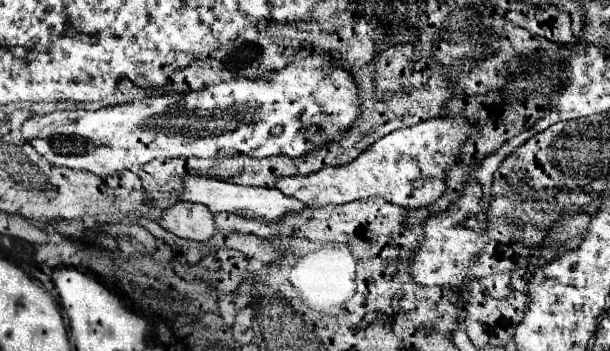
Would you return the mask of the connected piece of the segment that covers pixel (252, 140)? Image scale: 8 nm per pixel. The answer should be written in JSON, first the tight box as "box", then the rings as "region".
{"box":[23,52,359,176],"region":[[[313,52],[311,56],[307,58],[301,58],[299,62],[295,64],[289,64],[287,68],[279,70],[279,72],[271,72],[269,76],[263,76],[259,80],[247,80],[247,78],[239,78],[239,80],[233,80],[233,82],[225,82],[225,84],[215,84],[215,86],[209,86],[205,90],[199,90],[199,92],[189,92],[185,96],[179,96],[179,94],[163,94],[163,96],[149,96],[149,98],[143,98],[143,100],[135,100],[135,102],[129,102],[129,104],[119,104],[119,106],[109,106],[109,108],[101,108],[101,110],[95,110],[95,112],[89,112],[89,110],[63,110],[63,112],[51,112],[51,114],[45,114],[45,116],[39,116],[39,114],[33,114],[29,116],[29,120],[23,122],[23,138],[41,154],[45,156],[51,164],[55,166],[65,166],[65,168],[73,168],[73,170],[87,170],[87,172],[93,172],[97,176],[113,176],[115,172],[121,172],[121,170],[131,170],[131,166],[143,166],[147,164],[149,160],[153,158],[175,158],[175,156],[197,156],[197,158],[219,158],[219,156],[231,156],[231,154],[245,154],[245,156],[253,156],[253,158],[267,158],[267,156],[273,156],[273,154],[285,154],[285,156],[303,156],[307,152],[313,152],[317,148],[321,148],[323,144],[327,144],[329,140],[337,138],[339,134],[343,134],[345,130],[349,130],[353,126],[353,122],[357,120],[359,116],[359,108],[357,108],[357,86],[355,86],[355,80],[353,76],[347,72],[347,70],[341,70],[333,64],[331,56],[325,56],[325,54],[317,54]]]}

